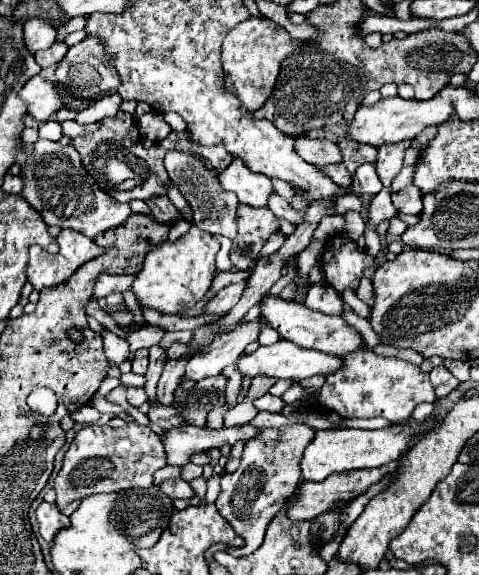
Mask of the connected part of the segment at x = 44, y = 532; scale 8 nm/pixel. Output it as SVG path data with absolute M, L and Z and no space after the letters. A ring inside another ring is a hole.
M41 503L37 507L37 521L39 521L39 533L41 537L51 543L53 535L57 535L57 531L69 527L69 517L65 517L55 505L51 503Z

